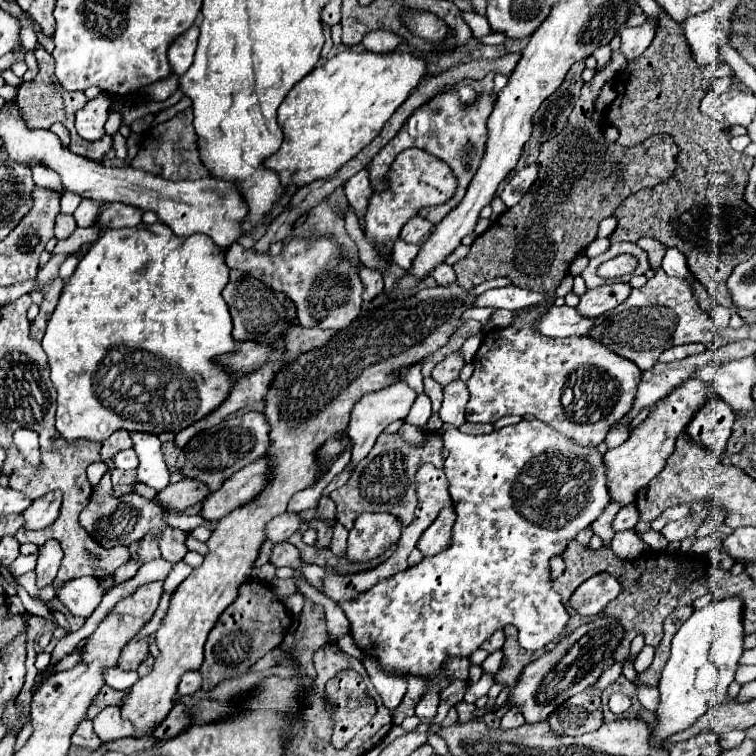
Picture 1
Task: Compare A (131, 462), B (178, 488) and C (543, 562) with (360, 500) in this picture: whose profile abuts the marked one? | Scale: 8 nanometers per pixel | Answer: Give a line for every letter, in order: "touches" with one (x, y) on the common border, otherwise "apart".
A: apart
B: apart
C: touches (444, 448)

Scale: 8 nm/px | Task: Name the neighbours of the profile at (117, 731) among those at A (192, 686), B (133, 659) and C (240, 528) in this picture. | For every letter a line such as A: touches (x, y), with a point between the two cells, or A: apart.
A: apart
B: apart
C: touches (127, 719)

